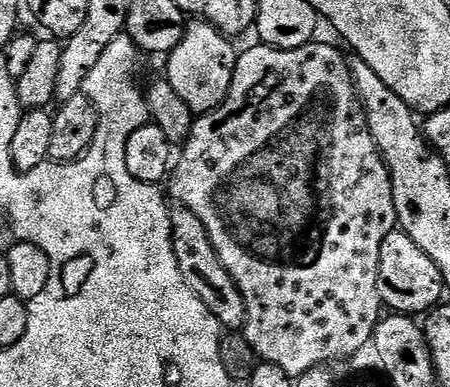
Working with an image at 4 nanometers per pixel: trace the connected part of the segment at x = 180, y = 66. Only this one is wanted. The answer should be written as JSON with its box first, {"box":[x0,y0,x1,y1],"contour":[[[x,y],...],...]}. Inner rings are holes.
{"box":[166,19,238,114],"contour":[[[196,19],[185,28],[182,43],[174,47],[172,53],[167,54],[168,73],[166,80],[186,99],[186,107],[190,107],[193,114],[210,113],[217,109],[228,98],[232,76],[236,70],[238,49],[233,42],[225,37],[220,30],[203,19]]]}

